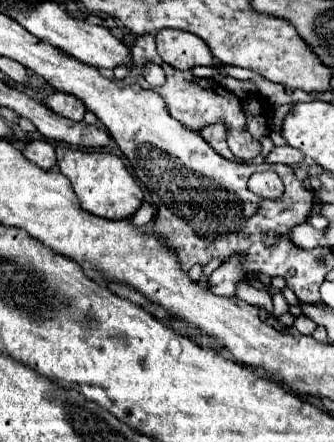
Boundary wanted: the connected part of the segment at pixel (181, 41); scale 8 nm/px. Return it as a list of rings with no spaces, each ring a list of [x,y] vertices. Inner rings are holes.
[[[162,29],[156,35],[156,47],[160,57],[180,71],[188,71],[196,65],[214,65],[210,49],[206,49],[204,41],[194,37],[194,33]]]

